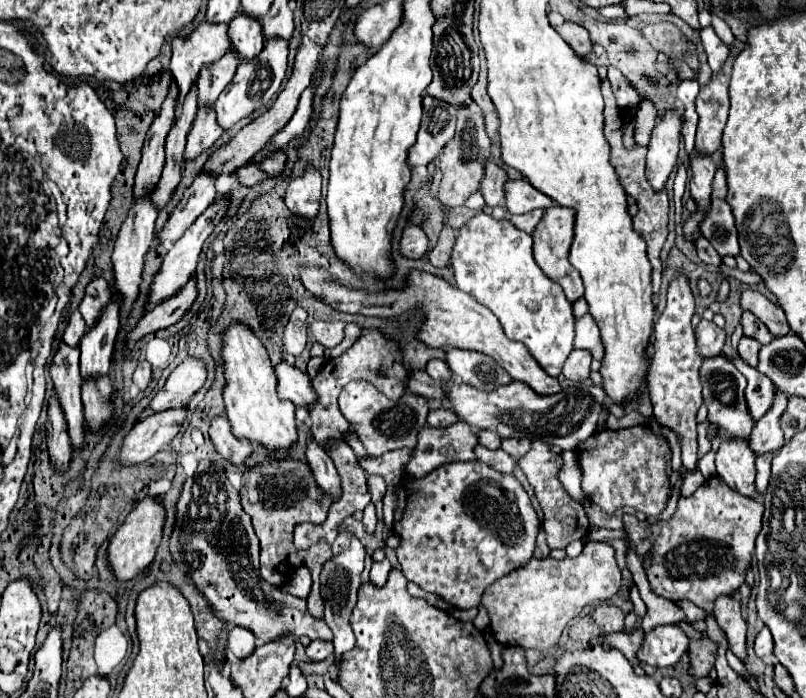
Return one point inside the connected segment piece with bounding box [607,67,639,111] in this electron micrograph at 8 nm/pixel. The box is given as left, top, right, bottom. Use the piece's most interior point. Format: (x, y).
(626, 97)

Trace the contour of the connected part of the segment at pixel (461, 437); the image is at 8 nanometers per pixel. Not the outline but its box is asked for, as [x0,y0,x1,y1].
[407,421,477,479]

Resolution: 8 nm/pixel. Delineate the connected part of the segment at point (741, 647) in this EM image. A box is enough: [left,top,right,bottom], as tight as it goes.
[713,597,745,659]

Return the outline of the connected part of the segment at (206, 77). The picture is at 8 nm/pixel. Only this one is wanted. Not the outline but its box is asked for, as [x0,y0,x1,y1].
[197,51,239,109]

